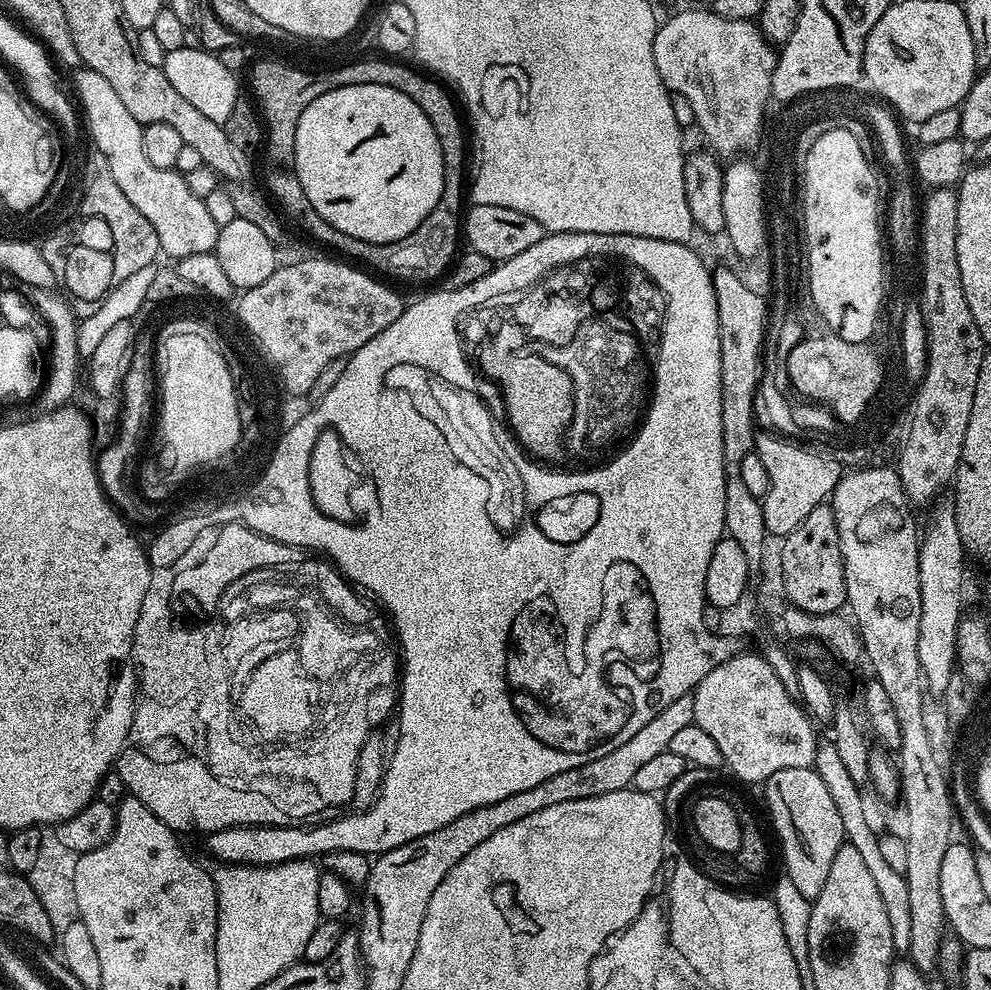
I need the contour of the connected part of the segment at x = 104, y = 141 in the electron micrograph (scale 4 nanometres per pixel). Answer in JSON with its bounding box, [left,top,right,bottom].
[74,67,220,258]

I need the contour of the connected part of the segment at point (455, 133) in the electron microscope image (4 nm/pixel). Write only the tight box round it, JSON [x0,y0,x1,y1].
[372,58,466,230]

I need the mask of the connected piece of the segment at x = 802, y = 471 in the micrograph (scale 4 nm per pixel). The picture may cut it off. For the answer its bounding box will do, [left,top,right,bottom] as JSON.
[754,431,842,538]

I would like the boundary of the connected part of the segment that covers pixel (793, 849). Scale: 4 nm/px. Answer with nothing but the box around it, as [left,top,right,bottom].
[762,767,846,900]

